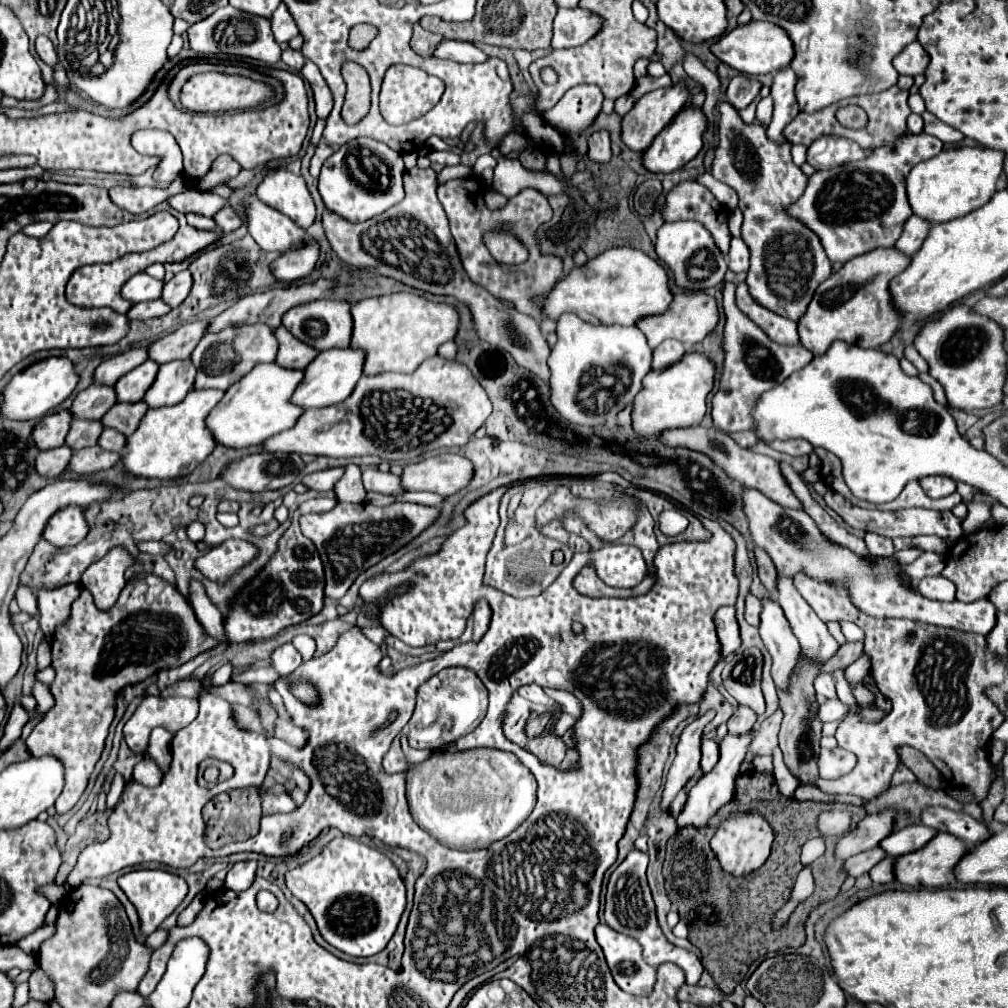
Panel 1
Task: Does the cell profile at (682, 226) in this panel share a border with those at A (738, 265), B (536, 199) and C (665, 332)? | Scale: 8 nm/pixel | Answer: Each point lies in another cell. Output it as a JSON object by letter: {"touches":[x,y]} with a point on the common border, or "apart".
{"A":{"touches":[727,262]},"B":"apart","C":{"touches":[694,290]}}

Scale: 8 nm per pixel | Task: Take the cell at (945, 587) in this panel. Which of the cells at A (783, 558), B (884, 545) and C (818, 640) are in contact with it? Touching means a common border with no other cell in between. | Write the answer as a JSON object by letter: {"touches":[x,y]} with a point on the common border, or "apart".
{"A":{"touches":[934,599]},"B":"apart","C":"apart"}

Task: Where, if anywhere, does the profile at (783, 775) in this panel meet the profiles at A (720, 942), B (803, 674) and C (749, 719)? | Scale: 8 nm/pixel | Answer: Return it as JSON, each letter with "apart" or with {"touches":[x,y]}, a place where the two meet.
{"A":{"touches":[779,789]},"B":{"touches":[787,765]},"C":"apart"}

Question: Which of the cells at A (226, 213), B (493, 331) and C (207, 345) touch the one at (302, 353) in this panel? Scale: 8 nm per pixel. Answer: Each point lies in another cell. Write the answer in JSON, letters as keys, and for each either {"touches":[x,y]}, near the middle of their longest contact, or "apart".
{"A":"apart","B":"apart","C":{"touches":[278,344]}}

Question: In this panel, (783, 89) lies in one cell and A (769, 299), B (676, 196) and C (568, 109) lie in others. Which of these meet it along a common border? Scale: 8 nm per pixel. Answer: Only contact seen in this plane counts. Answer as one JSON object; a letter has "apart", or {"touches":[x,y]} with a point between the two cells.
{"A":{"touches":[770,138]},"B":"apart","C":"apart"}

